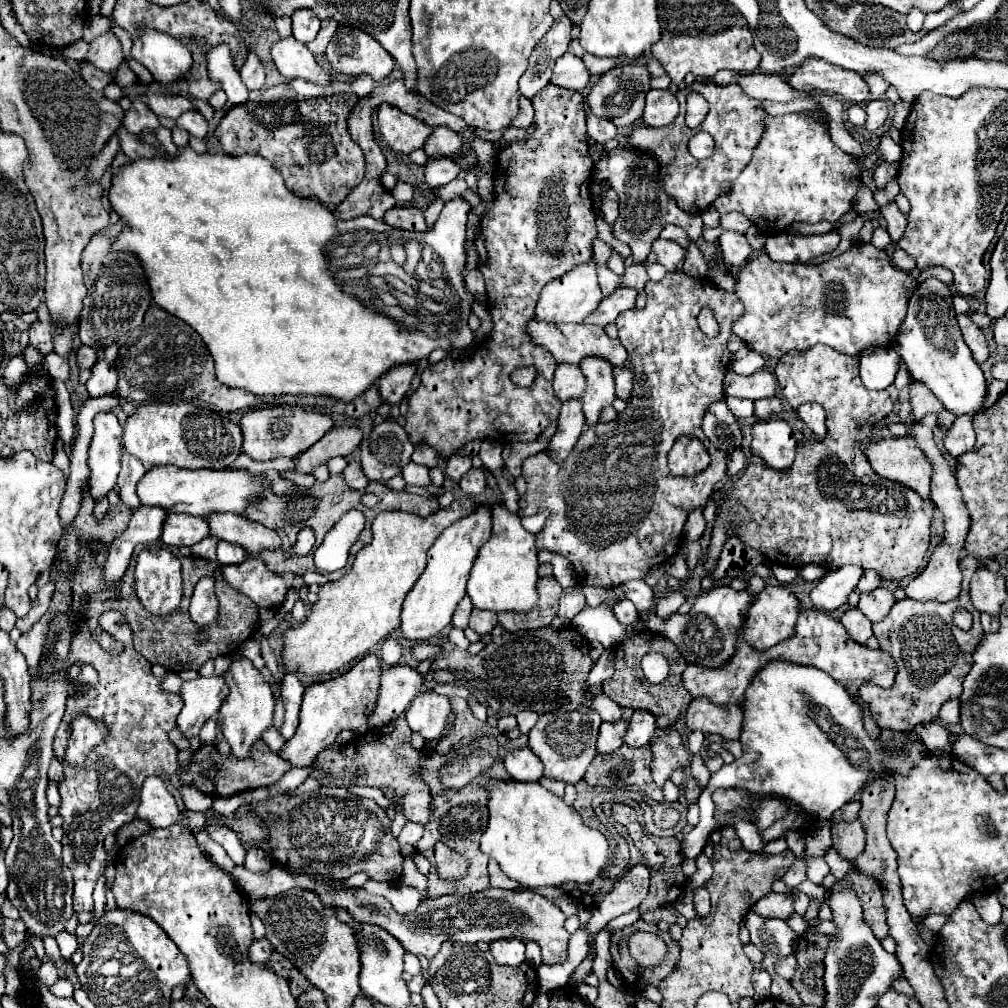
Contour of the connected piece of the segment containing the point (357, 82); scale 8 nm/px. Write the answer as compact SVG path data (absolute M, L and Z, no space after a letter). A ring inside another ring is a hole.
M358 76L358 78L354 78L354 82L350 84L350 88L352 88L352 92L354 92L358 98L364 98L366 94L370 94L370 92L372 92L374 82L372 82L372 80L368 80L366 76Z

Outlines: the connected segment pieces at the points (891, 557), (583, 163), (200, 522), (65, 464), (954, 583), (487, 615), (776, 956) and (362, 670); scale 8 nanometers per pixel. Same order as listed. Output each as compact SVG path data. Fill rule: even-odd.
M816 344L816 346L810 348L808 352L788 352L786 356L782 356L782 358L778 360L778 364L776 364L774 370L776 370L776 378L778 378L778 382L780 382L780 388L782 388L786 400L790 402L790 405L794 409L802 404L806 404L806 402L818 402L818 404L822 404L822 406L826 408L826 416L828 416L828 420L826 420L826 424L828 424L828 434L826 434L822 440L802 440L802 442L798 444L798 448L796 448L796 460L792 462L790 468L786 468L786 470L782 470L782 472L780 472L780 470L774 472L774 470L772 470L760 456L756 456L756 454L750 454L750 456L748 456L748 464L746 464L746 468L744 468L742 476L740 476L738 480L732 482L732 486L730 486L728 492L726 492L726 496L718 502L720 506L718 506L718 510L716 510L716 520L714 520L714 526L712 526L712 530L710 530L712 538L710 538L710 546L708 546L708 556L706 556L706 562L704 562L704 570L706 570L708 574L716 570L716 564L718 564L718 558L720 558L720 552L722 552L722 546L724 546L724 542L728 540L728 536L730 536L732 530L734 530L734 534L740 536L740 538L744 538L748 546L752 546L754 550L760 550L762 556L766 556L772 564L780 564L780 566L800 568L800 566L804 566L804 564L814 562L814 564L828 566L830 570L836 570L836 568L842 568L842 566L846 566L846 564L858 564L858 566L862 566L864 570L870 570L870 568L872 568L872 570L876 570L882 578L892 578L892 580L900 580L900 578L906 578L906 576L916 574L918 568L920 568L922 562L924 562L924 556L926 556L926 550L928 550L930 544L932 502L930 502L930 500L920 500L918 492L914 492L912 488L904 488L904 486L898 484L898 482L890 482L890 480L884 480L882 476L878 476L878 474L872 470L872 466L870 466L866 454L860 450L860 438L870 438L870 434L872 434L872 426L868 426L868 424L874 424L874 422L884 420L893 410L893 402L888 392L886 390L876 391L864 388L864 384L862 384L862 380L860 380L860 374L858 374L858 358L842 356L842 354L838 354L836 350L832 350L832 348L828 348L828 346L824 346L824 344Z
M548 84L532 98L536 118L534 132L530 138L510 142L496 162L494 194L496 200L488 210L488 218L482 220L480 234L476 238L476 250L480 254L478 270L484 274L488 290L488 310L494 320L494 330L482 344L482 350L472 352L466 358L442 358L440 362L428 366L420 376L418 390L408 400L406 414L406 434L412 444L428 444L436 450L440 458L450 458L470 440L490 438L494 442L532 442L536 440L550 422L560 414L562 402L552 390L552 378L556 370L556 360L544 348L532 344L524 332L528 320L534 318L534 308L544 284L560 278L578 264L584 264L592 256L592 242L598 236L596 214L590 200L590 176L594 162L588 152L586 134L586 108L578 106L578 92L556 88ZM520 366L536 366L538 378L530 388L520 388L512 384L510 372Z
M168 514L162 524L160 540L168 546L194 546L208 536L204 518L190 514Z
M57 439L55 442L54 456L52 463L57 466L64 473L66 479L69 477L70 460L64 451L64 444L62 440Z
M928 414L924 416L920 422L912 422L912 436L918 442L918 448L924 452L924 456L932 462L934 474L932 474L932 484L930 484L930 498L934 500L934 504L940 508L940 512L944 514L944 540L940 542L940 546L936 546L936 550L932 552L928 566L924 568L924 572L916 578L910 580L910 584L906 586L906 596L914 598L914 600L954 600L960 594L960 582L962 582L962 572L958 568L958 560L960 560L960 552L964 548L964 540L966 534L970 530L970 514L966 510L966 504L962 500L962 492L958 488L956 482L956 474L950 468L948 460L942 456L942 452L938 450L932 432L936 428L936 414Z
M478 608L472 610L472 616L470 616L470 628L474 628L480 636L492 632L492 628L494 628L496 624L498 624L498 616L496 616L494 612L478 610Z
M750 910L746 916L746 928L750 930L752 944L756 944L764 954L762 968L766 972L774 972L778 960L794 954L796 932L784 920L764 920Z
M368 654L350 672L334 680L328 680L324 684L312 684L310 688L306 688L300 710L300 726L278 754L292 766L304 768L304 766L312 766L318 752L330 748L342 730L352 730L356 736L362 736L368 730L368 716L374 710L374 706L366 706L366 704L376 702L380 676L381 667L378 658L374 654Z

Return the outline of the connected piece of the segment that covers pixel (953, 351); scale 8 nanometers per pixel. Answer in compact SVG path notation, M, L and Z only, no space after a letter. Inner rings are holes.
M929 278L912 294L904 326L900 326L896 336L896 350L900 352L900 358L910 370L912 378L924 380L924 384L928 384L928 388L932 388L932 392L942 400L944 408L954 416L974 416L986 410L986 378L962 340L952 306L952 292L940 280Z

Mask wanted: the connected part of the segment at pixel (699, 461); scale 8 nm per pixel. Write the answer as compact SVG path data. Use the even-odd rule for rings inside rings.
M680 436L668 454L670 472L676 476L696 476L708 460L710 454L694 436Z

